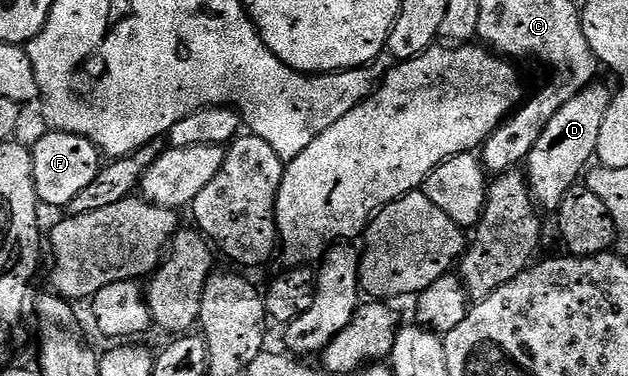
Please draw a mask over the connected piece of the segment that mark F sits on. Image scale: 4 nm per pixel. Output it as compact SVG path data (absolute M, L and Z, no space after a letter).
M55 129L47 132L36 144L31 144L32 164L34 165L34 183L36 198L48 207L67 209L70 201L98 177L102 166L102 152L86 137L66 133Z

